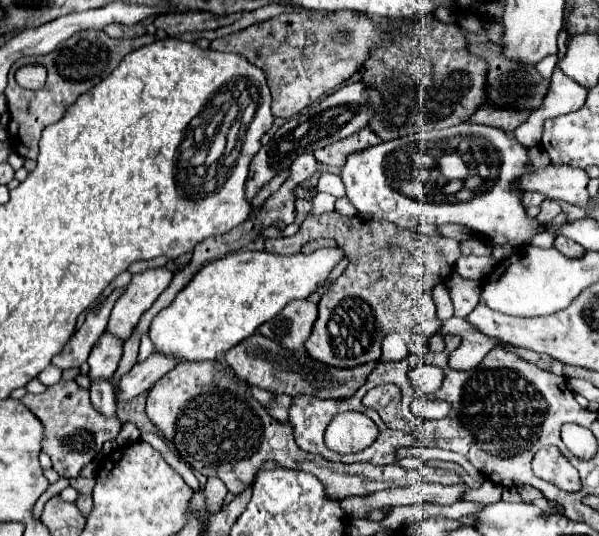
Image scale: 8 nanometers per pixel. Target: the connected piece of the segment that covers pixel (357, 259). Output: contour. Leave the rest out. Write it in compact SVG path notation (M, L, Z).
M338 211L306 215L294 237L266 239L264 249L270 253L292 255L316 237L334 239L344 249L350 263L318 303L318 321L306 341L306 353L318 363L340 369L378 361L382 339L386 335L410 331L424 319L436 319L432 287L446 281L460 257L460 243L454 239L424 237L394 227L390 221L350 219Z

